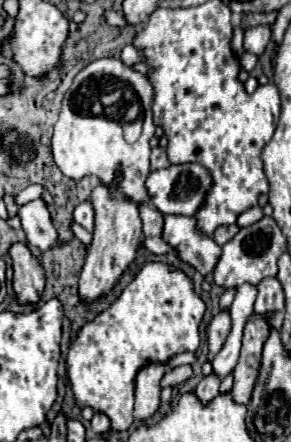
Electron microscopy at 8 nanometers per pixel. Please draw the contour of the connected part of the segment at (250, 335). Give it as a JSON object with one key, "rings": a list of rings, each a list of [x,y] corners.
{"rings":[[[252,316],[250,324],[246,324],[240,360],[234,368],[234,390],[232,390],[234,400],[238,400],[240,404],[248,404],[252,398],[252,390],[262,360],[262,346],[270,334],[270,328],[272,326],[262,316]]]}

